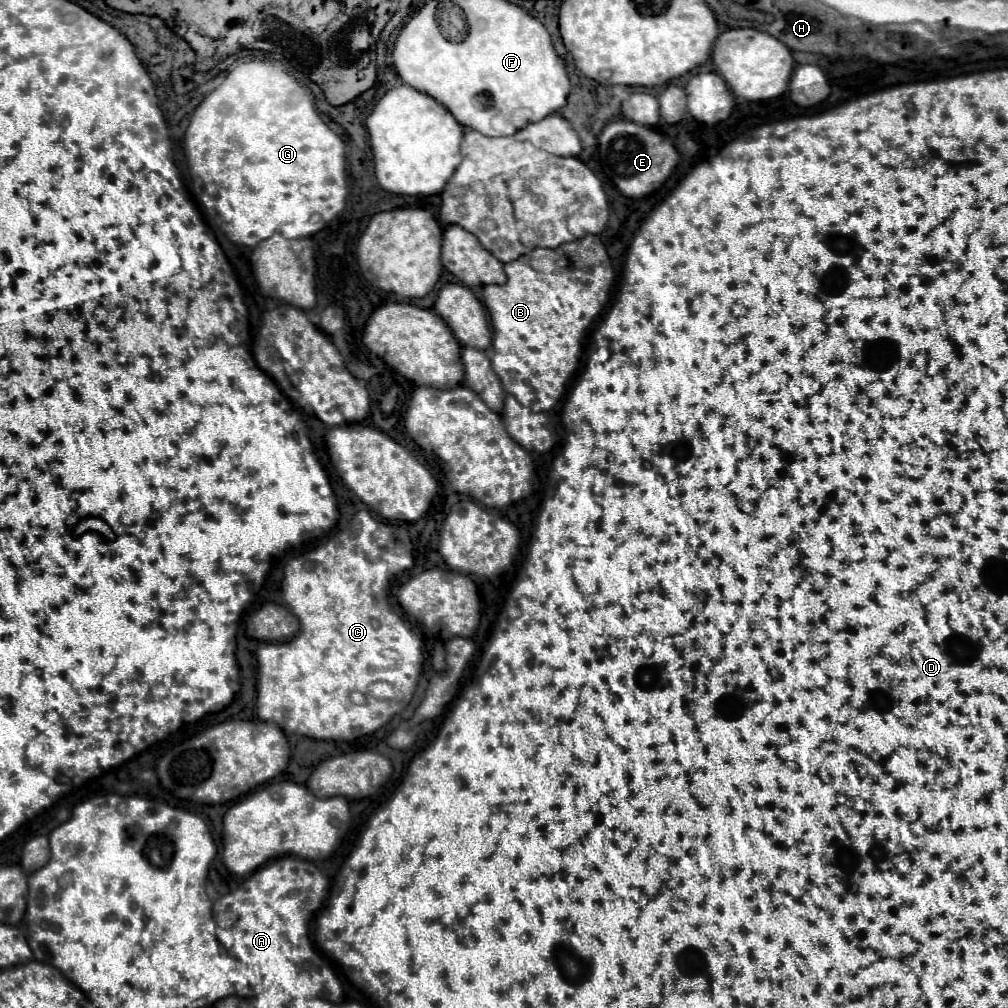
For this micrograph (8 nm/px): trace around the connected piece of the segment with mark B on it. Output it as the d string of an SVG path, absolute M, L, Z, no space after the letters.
M585 235L577 241L559 245L557 249L537 247L529 255L523 255L511 263L505 263L507 283L505 285L485 285L483 299L493 330L491 345L491 363L495 373L499 375L505 399L507 395L515 395L521 405L531 407L535 413L549 411L563 395L565 383L571 373L577 369L581 355L581 339L595 319L595 315L605 305L615 273L609 263L607 251L597 235Z

